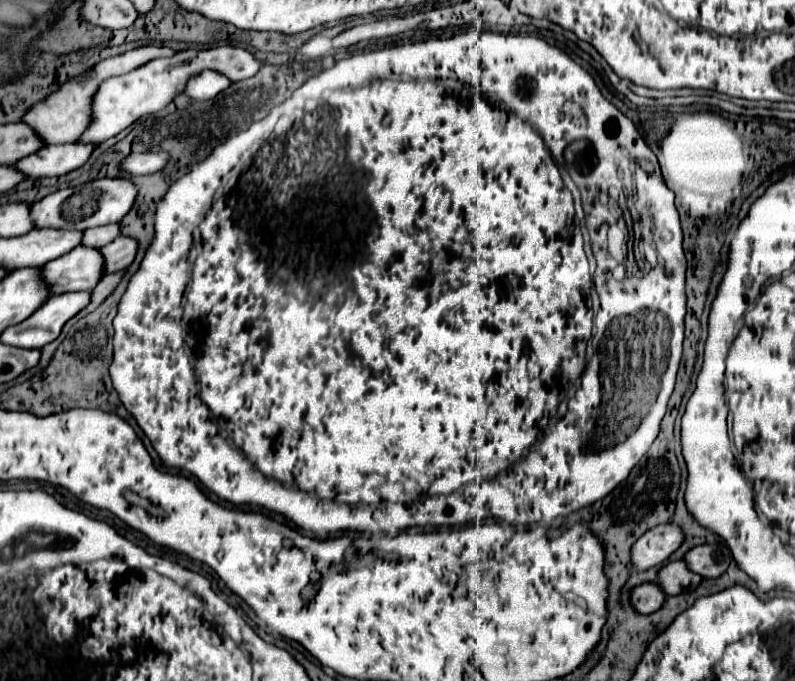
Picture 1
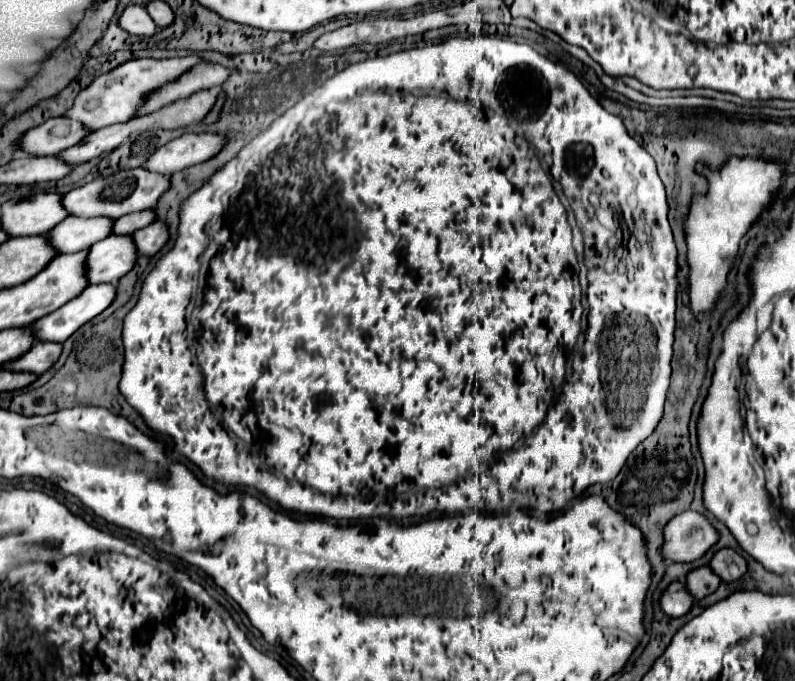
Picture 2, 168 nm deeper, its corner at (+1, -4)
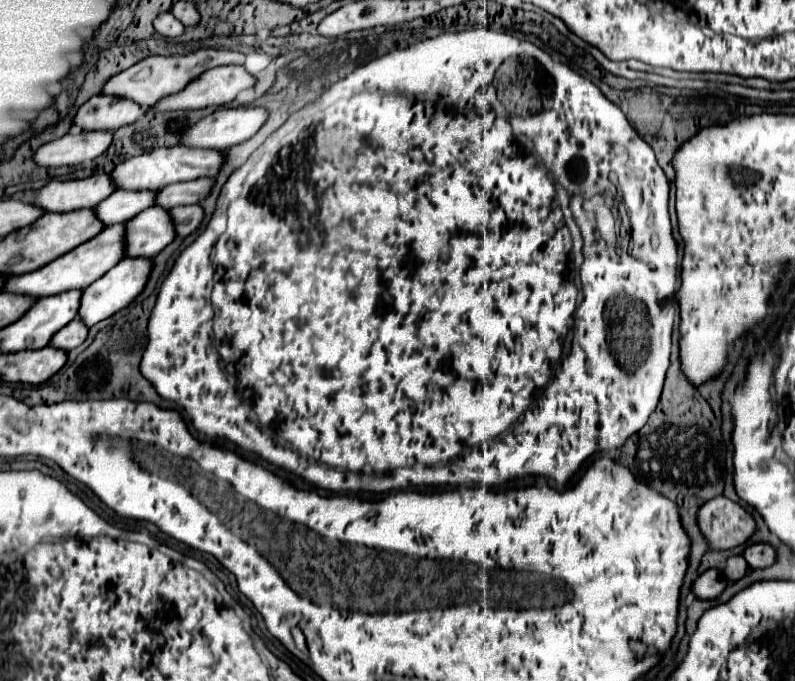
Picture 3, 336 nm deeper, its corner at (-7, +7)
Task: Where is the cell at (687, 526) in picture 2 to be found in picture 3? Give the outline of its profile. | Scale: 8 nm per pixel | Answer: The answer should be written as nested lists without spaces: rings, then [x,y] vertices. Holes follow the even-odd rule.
[[[726,496],[708,500],[698,512],[698,524],[714,550],[736,548],[756,532],[756,520]]]

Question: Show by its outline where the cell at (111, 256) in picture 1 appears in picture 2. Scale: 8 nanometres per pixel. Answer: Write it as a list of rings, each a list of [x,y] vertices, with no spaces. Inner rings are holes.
[[[150,223],[148,227],[132,233],[136,253],[138,255],[148,255],[148,257],[158,253],[162,249],[162,245],[166,243],[166,239],[168,239],[166,223]]]

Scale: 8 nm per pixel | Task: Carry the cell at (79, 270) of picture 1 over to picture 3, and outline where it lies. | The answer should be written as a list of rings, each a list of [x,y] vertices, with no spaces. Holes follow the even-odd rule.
[[[152,206],[128,222],[126,256],[154,258],[176,238],[172,216],[162,206]]]

